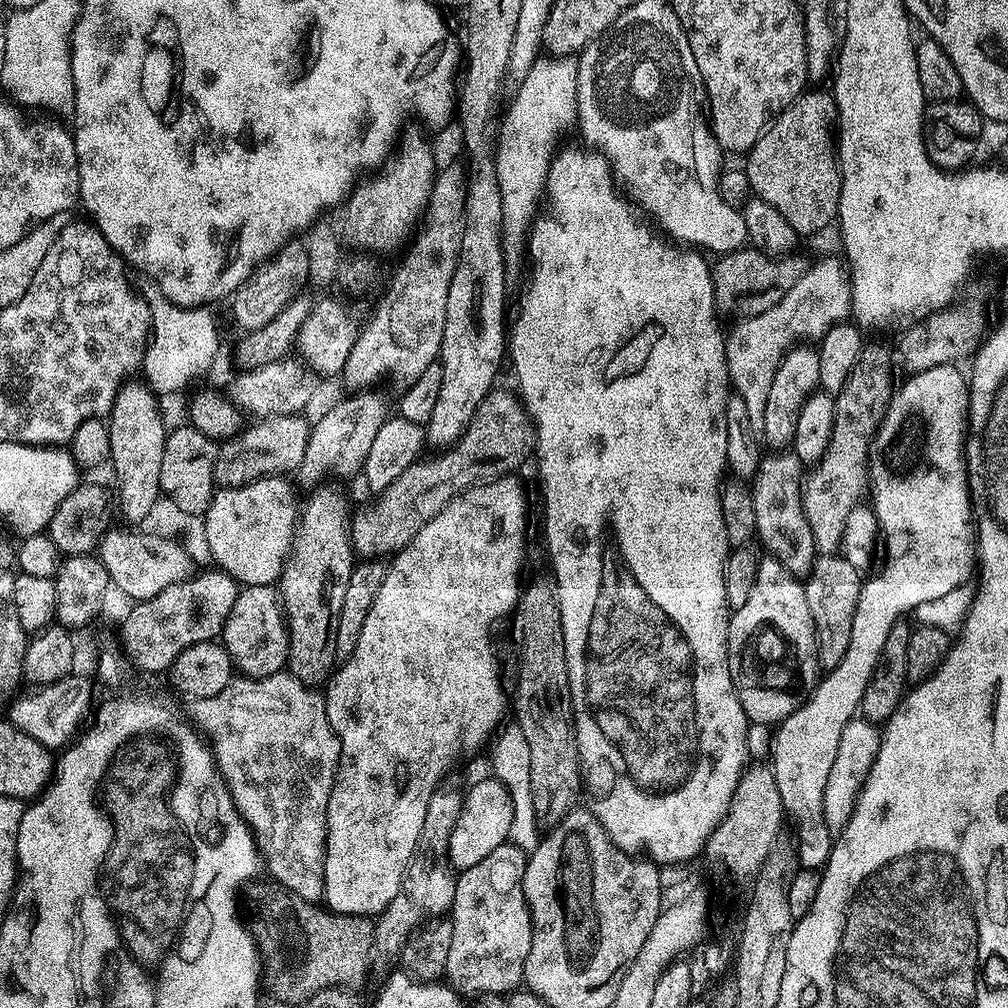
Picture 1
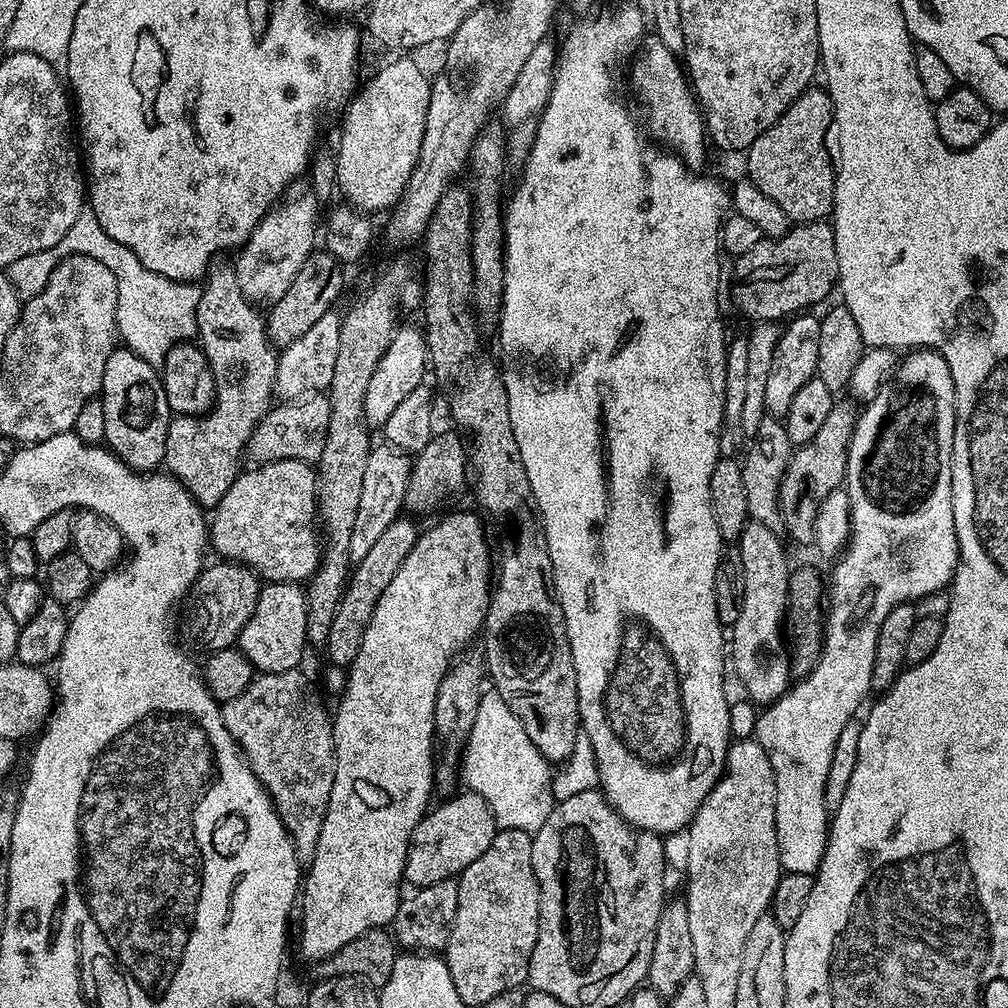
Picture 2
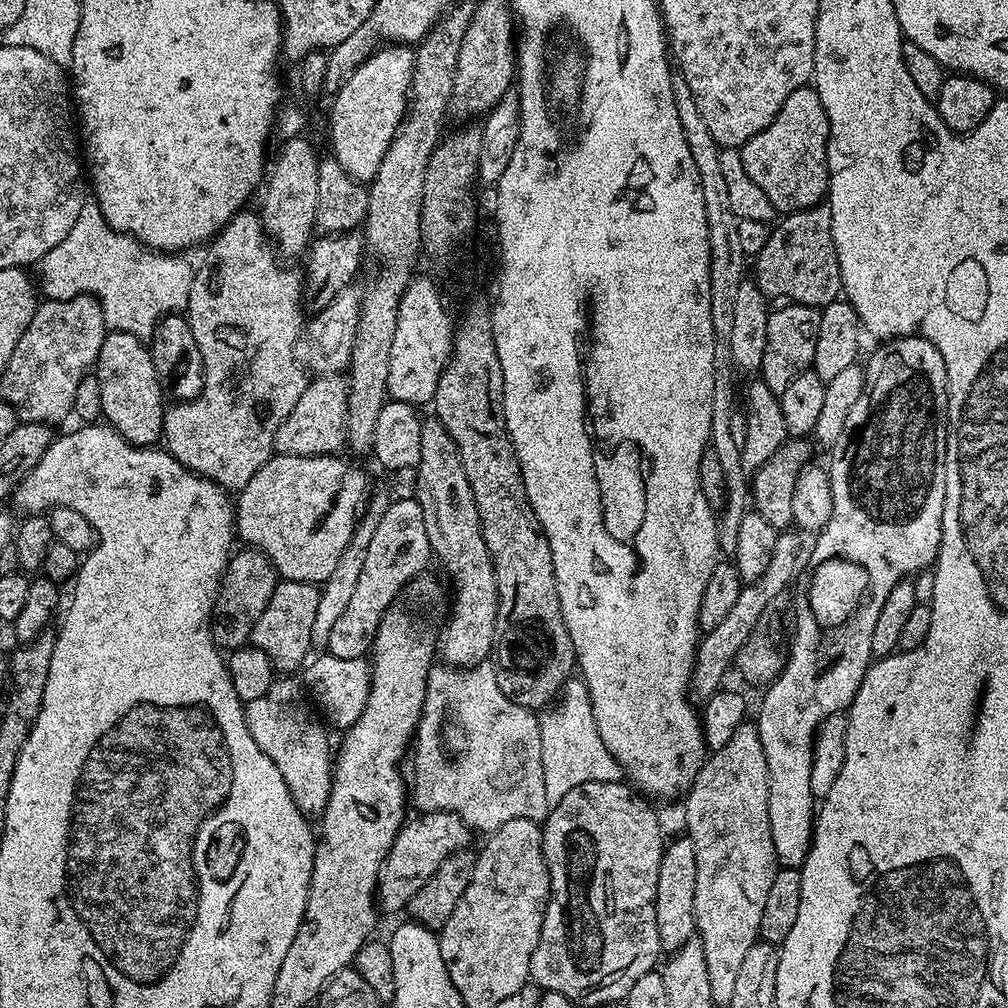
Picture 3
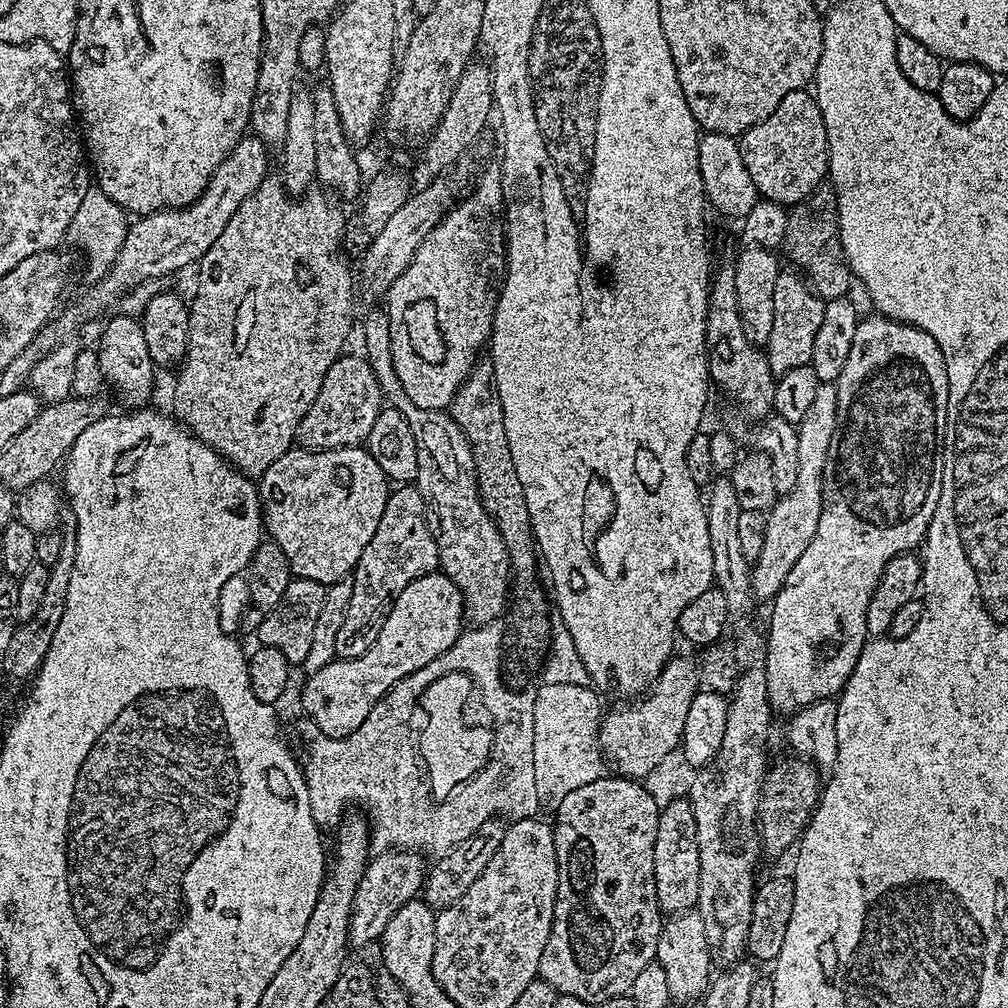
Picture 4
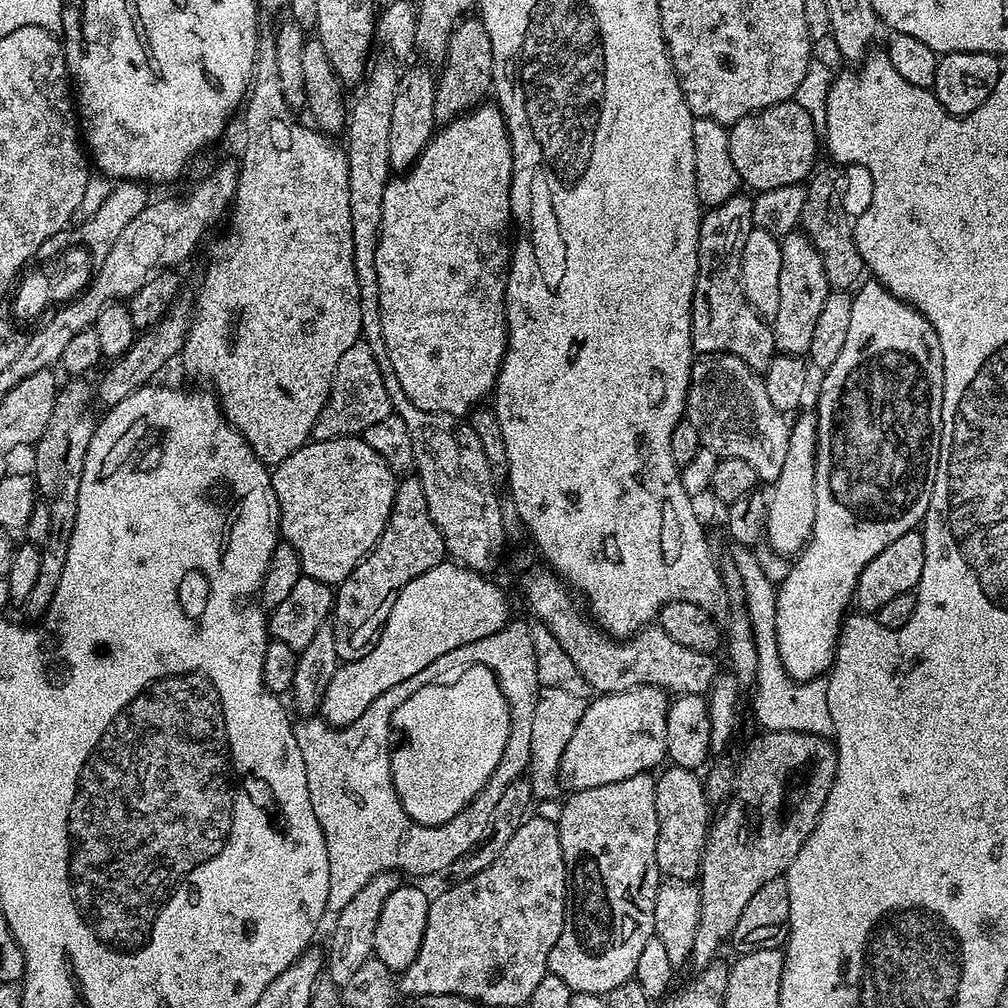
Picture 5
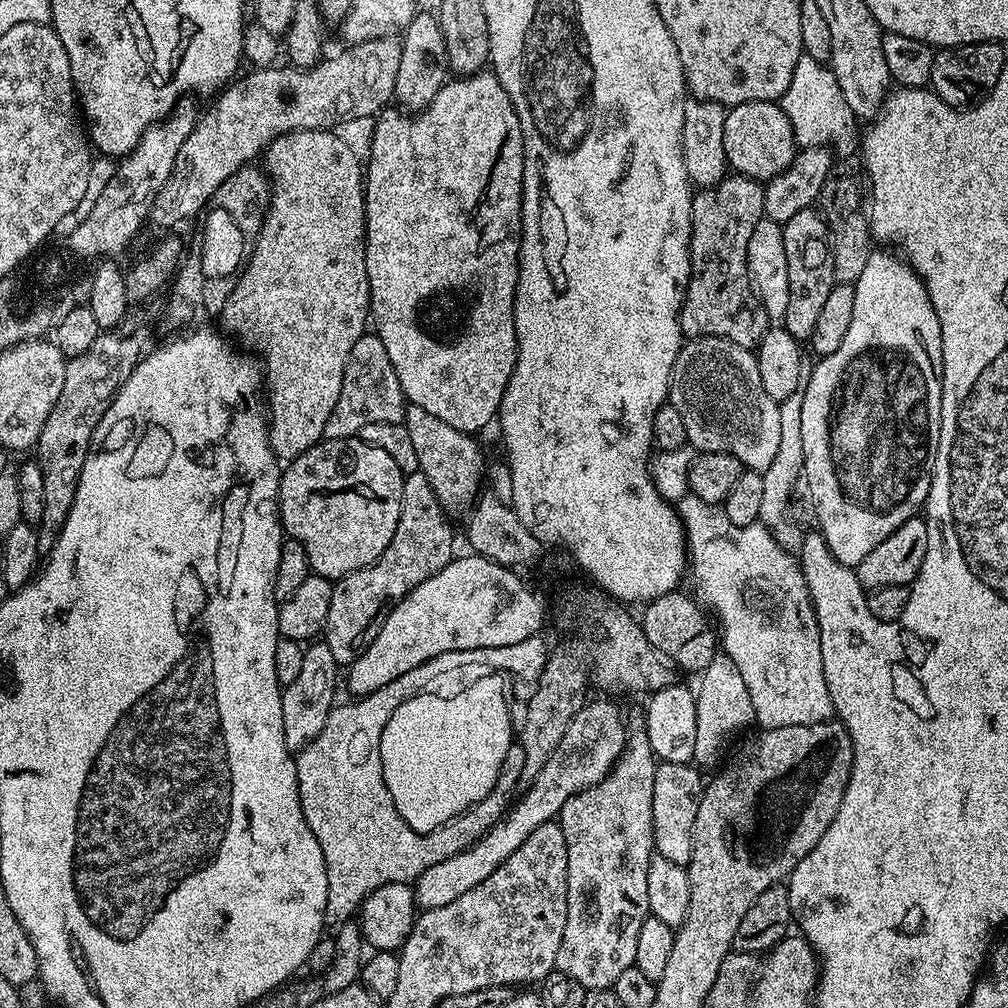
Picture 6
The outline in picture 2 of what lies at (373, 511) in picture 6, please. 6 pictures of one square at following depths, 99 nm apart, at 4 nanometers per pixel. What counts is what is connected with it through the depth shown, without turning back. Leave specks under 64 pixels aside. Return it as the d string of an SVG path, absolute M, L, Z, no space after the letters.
M279 460L258 464L241 471L230 490L210 512L210 544L228 562L244 564L265 581L294 584L312 579L320 565L322 540L316 537L312 523L318 520L318 472L306 460Z

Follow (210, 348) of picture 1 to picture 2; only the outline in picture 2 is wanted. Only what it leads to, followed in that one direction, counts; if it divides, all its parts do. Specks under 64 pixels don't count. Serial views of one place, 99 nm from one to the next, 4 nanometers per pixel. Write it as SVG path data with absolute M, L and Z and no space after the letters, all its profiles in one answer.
M99 230L80 231L69 232L67 251L77 256L89 256L110 266L110 272L118 282L116 330L123 347L153 366L163 365L166 354L170 354L174 345L191 341L197 335L196 315L201 285L187 280L162 278L162 274L154 274L154 270L142 266L142 262L138 262L138 254L122 246L122 242L110 238L110 234Z

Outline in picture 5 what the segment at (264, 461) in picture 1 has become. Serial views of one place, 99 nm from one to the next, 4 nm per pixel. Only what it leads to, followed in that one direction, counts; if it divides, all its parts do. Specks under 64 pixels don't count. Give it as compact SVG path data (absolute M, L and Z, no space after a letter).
M357 342L342 354L338 362L338 370L332 379L332 389L328 395L326 406L322 406L322 414L318 414L318 422L314 422L312 440L337 440L343 436L360 436L374 422L382 422L392 412L390 398L383 386L382 374L374 360L370 346Z

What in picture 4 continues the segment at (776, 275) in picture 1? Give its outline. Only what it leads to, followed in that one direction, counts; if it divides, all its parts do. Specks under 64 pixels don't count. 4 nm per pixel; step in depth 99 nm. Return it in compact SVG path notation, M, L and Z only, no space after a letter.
M831 183L821 184L801 204L795 205L789 211L786 238L782 248L783 251L788 251L789 258L797 264L793 265L803 273L821 300L827 302L851 293L854 277L846 262L846 254L842 250L838 226L838 202L836 190Z

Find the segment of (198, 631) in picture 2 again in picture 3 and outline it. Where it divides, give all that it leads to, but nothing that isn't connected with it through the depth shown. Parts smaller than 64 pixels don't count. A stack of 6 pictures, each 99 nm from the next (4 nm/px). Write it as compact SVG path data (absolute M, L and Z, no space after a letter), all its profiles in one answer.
M247 546L233 551L228 557L228 565L224 567L224 576L220 579L220 590L214 601L214 619L212 621L212 639L217 648L231 650L243 648L251 641L254 622L262 618L262 610L266 610L270 598L278 583L276 567L274 567L257 548Z

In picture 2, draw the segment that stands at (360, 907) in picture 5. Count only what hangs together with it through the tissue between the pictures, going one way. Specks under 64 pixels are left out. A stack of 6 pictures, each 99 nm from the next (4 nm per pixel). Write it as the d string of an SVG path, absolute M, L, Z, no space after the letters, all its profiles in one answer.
M461 792L461 796L456 796L437 808L435 805L420 819L412 832L408 861L404 867L404 880L412 883L413 889L459 877L460 873L466 870L466 866L470 866L474 858L482 858L482 854L490 850L490 842L494 842L498 825L490 806L477 792Z

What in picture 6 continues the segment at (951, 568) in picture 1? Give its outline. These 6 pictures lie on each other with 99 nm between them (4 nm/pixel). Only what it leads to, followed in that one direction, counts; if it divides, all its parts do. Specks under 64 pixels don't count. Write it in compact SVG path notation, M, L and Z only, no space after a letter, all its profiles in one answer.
M873 250L862 270L862 278L858 278L855 285L854 315L846 330L846 339L838 345L838 350L834 350L834 354L821 356L815 361L816 369L813 372L811 369L807 373L806 383L803 385L805 398L802 405L802 447L805 455L802 480L804 484L808 483L808 492L812 495L812 508L816 511L817 522L820 523L818 531L823 536L826 546L830 548L830 554L834 554L839 564L849 566L860 564L862 558L866 558L866 554L870 554L870 550L878 546L878 542L890 538L890 534L894 534L894 530L898 530L902 522L917 515L925 507L928 491L932 485L932 471L936 465L936 451L940 437L940 403L942 402L940 380L944 376L942 326L938 322L938 314L930 302L930 294L922 278L907 259L901 258L892 250Z

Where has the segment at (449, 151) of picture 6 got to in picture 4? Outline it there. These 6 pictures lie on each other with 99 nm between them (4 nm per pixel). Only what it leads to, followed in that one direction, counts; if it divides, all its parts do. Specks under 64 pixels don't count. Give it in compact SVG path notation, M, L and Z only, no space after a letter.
M492 166L492 168L486 169L477 178L476 185L472 188L472 193L464 201L462 200L445 211L444 220L438 222L434 226L433 232L421 242L412 261L402 270L402 274L398 275L397 280L388 287L386 293L386 299L388 299L386 311L390 322L390 346L393 347L394 368L397 371L399 381L402 382L403 389L406 390L407 397L410 398L410 402L414 402L414 406L422 406L422 410L447 409L451 405L454 394L462 386L464 379L476 367L478 357L481 355L479 352L483 348L485 351L492 335L496 303L500 297L500 286L506 271L506 209L504 207L504 191L502 190L502 178L500 177L499 167Z

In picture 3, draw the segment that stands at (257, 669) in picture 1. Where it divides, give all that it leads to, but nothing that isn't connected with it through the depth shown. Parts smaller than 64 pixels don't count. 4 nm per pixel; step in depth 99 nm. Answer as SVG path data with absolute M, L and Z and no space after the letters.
M281 579L276 585L274 595L270 598L262 618L254 622L250 641L251 647L262 650L270 658L273 669L280 674L292 674L303 669L310 653L313 651L312 635L314 634L314 617L318 611L320 588L306 582L294 582Z

